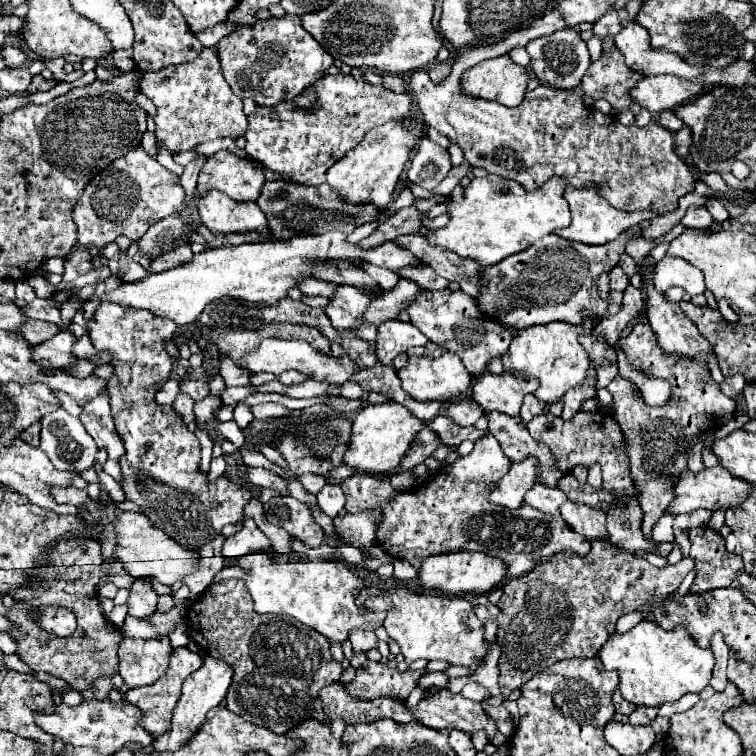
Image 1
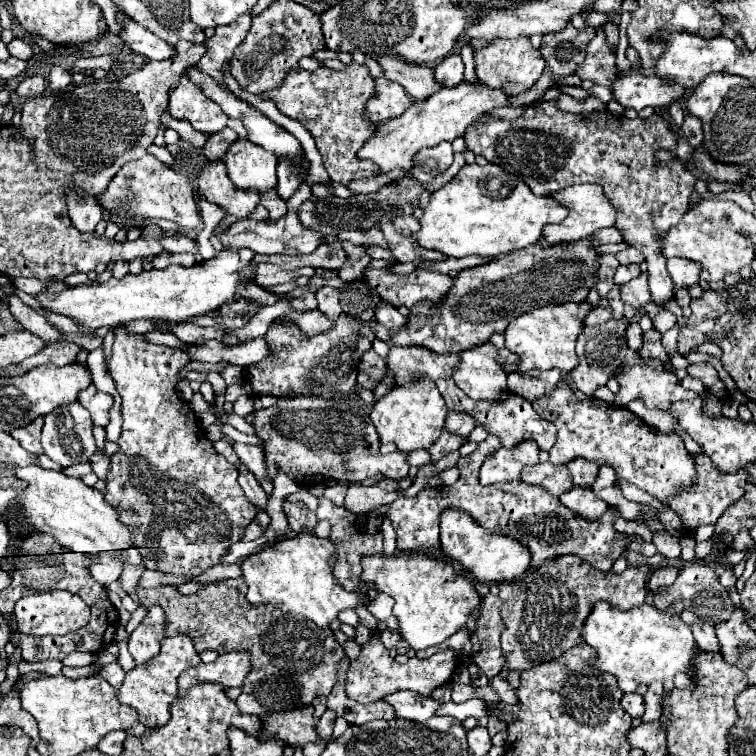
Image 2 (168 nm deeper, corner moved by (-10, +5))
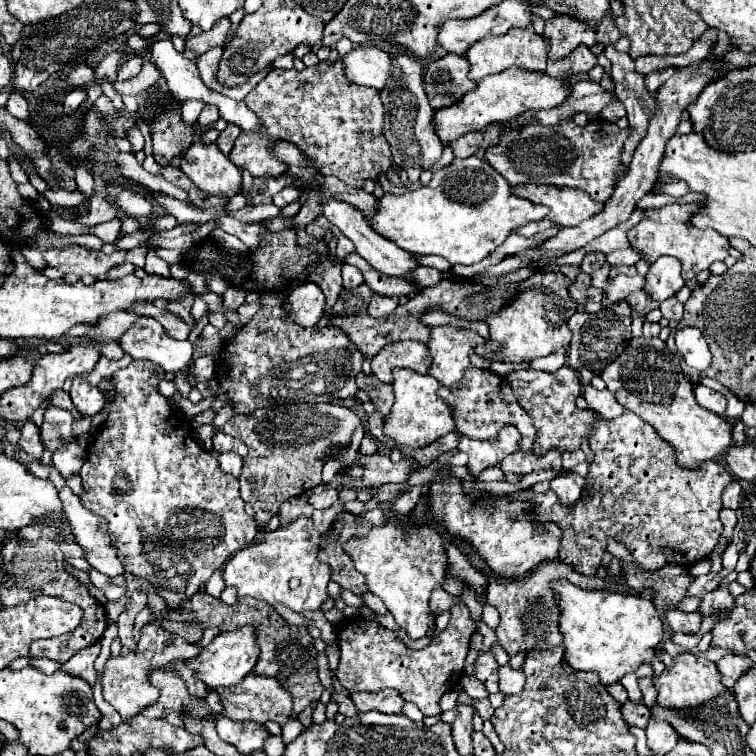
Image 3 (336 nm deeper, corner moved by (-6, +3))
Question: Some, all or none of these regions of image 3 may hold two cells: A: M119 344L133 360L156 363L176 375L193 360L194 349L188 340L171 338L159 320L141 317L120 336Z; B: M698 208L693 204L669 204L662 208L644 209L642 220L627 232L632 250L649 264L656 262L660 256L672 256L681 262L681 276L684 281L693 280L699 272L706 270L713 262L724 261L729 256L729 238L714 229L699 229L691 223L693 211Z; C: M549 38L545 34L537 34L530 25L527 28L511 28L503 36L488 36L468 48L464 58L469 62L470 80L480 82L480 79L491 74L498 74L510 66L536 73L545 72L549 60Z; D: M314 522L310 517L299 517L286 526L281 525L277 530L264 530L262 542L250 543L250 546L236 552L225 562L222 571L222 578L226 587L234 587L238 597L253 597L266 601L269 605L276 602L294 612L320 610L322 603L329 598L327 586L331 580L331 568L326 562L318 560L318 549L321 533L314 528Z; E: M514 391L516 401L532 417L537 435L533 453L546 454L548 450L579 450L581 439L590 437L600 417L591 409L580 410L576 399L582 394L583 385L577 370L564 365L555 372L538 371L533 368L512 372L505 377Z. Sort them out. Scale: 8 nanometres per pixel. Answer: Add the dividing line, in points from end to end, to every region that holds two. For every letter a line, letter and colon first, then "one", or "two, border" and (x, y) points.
A: one
B: one
C: one
D: one
E: one

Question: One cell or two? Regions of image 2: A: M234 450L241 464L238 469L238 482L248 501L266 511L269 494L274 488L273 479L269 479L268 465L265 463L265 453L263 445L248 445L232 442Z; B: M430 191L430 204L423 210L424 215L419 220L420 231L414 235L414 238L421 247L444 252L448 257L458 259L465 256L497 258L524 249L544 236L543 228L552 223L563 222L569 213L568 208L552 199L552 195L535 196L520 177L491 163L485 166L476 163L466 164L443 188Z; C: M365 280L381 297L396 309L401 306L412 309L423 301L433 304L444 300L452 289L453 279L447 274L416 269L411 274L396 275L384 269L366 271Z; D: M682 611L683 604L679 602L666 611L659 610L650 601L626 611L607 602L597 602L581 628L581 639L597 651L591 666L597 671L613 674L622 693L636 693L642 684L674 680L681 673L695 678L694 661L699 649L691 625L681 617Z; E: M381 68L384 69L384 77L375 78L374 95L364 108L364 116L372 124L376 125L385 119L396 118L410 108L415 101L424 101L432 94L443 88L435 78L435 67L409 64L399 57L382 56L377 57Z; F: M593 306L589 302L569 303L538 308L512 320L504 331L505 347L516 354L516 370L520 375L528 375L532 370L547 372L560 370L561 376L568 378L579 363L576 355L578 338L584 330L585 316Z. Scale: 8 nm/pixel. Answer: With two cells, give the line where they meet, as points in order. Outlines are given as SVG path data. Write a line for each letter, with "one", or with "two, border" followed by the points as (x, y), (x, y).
A: two, border (242, 465), (245, 465), (251, 471), (259, 485), (268, 494)
B: one
C: one
D: one
E: two, border (384, 77), (399, 83), (415, 100)
F: one

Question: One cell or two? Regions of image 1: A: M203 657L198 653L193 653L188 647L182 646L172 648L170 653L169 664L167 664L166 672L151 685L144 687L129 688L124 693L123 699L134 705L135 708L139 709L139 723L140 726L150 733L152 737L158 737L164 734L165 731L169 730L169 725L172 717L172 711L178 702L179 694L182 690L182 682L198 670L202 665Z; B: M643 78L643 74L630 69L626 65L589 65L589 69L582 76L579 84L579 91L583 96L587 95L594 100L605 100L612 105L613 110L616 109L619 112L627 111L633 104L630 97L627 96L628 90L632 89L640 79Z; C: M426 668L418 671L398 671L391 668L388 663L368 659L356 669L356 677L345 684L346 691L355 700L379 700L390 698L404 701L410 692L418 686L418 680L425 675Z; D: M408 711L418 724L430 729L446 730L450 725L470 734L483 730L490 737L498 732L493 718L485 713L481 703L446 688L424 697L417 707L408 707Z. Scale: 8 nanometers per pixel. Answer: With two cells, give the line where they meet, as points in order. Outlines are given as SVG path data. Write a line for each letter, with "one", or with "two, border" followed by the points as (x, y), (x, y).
A: one
B: one
C: one
D: one

